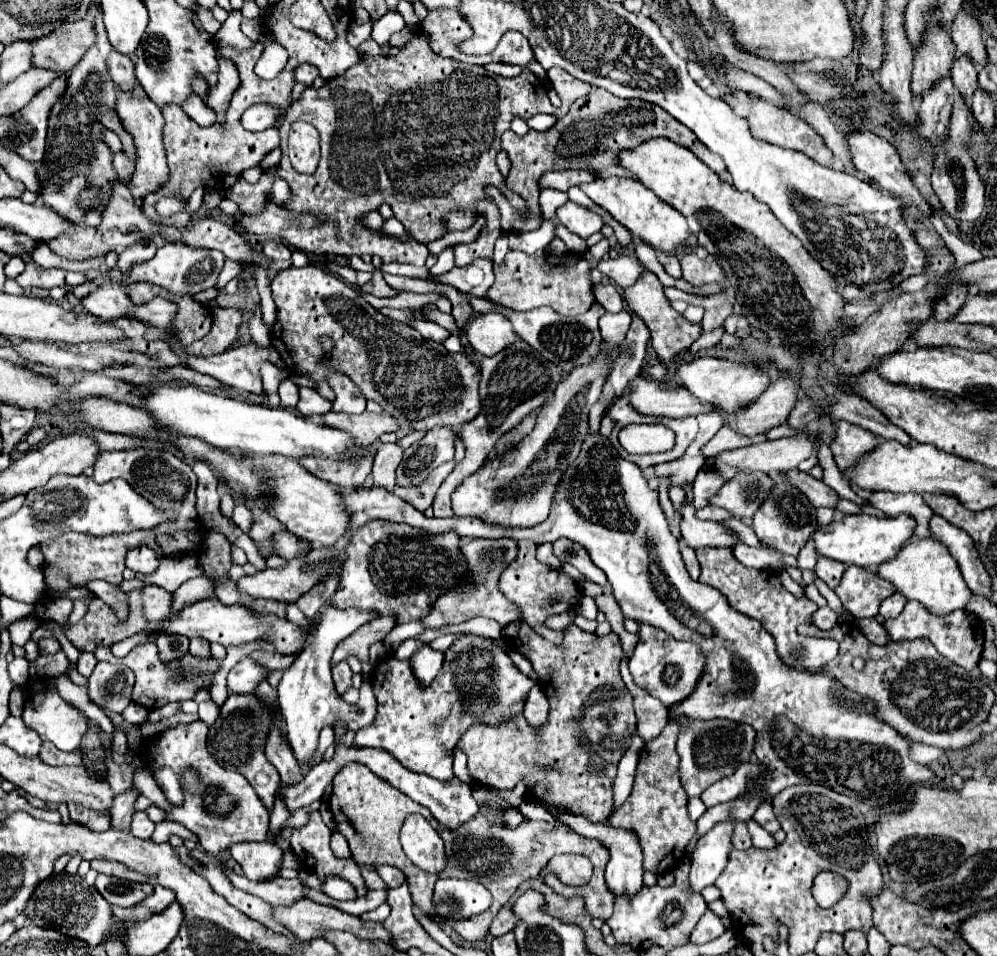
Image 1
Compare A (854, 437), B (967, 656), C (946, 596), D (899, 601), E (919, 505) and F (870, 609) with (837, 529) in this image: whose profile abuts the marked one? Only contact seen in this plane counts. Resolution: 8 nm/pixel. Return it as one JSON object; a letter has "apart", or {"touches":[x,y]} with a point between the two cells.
{"A":"apart","B":"apart","C":{"touches":[894,555]},"D":"apart","E":{"touches":[909,517]},"F":{"touches":[857,566]}}

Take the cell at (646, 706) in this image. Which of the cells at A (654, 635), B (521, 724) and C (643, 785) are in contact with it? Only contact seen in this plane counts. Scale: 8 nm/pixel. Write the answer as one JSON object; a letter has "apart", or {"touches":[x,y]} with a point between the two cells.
{"A":{"touches":[641,688]},"B":{"touches":[628,691]},"C":{"touches":[658,733]}}

